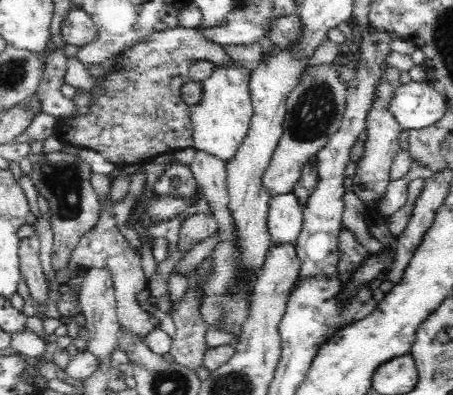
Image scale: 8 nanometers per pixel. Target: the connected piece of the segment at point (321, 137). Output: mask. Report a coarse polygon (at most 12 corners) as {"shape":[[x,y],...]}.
{"shape":[[315,64],[286,100],[284,131],[262,174],[269,196],[341,126],[347,85]]}

